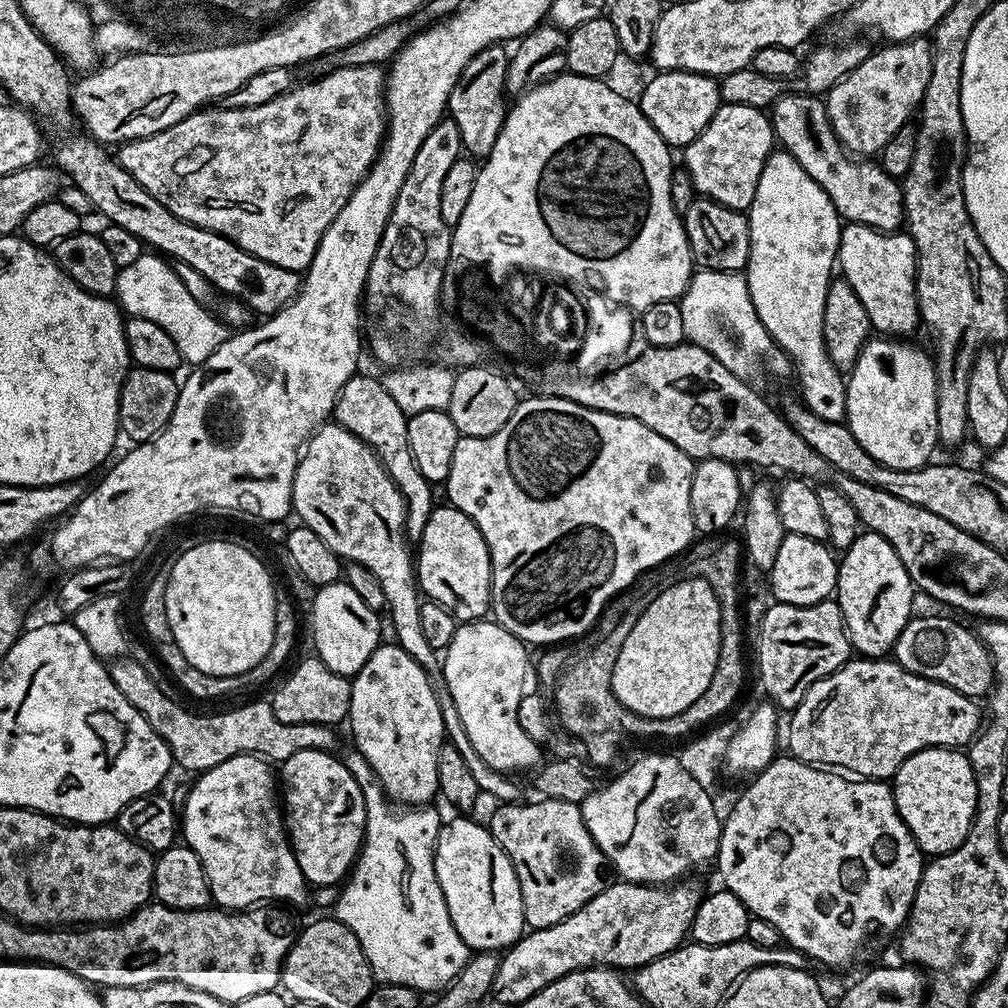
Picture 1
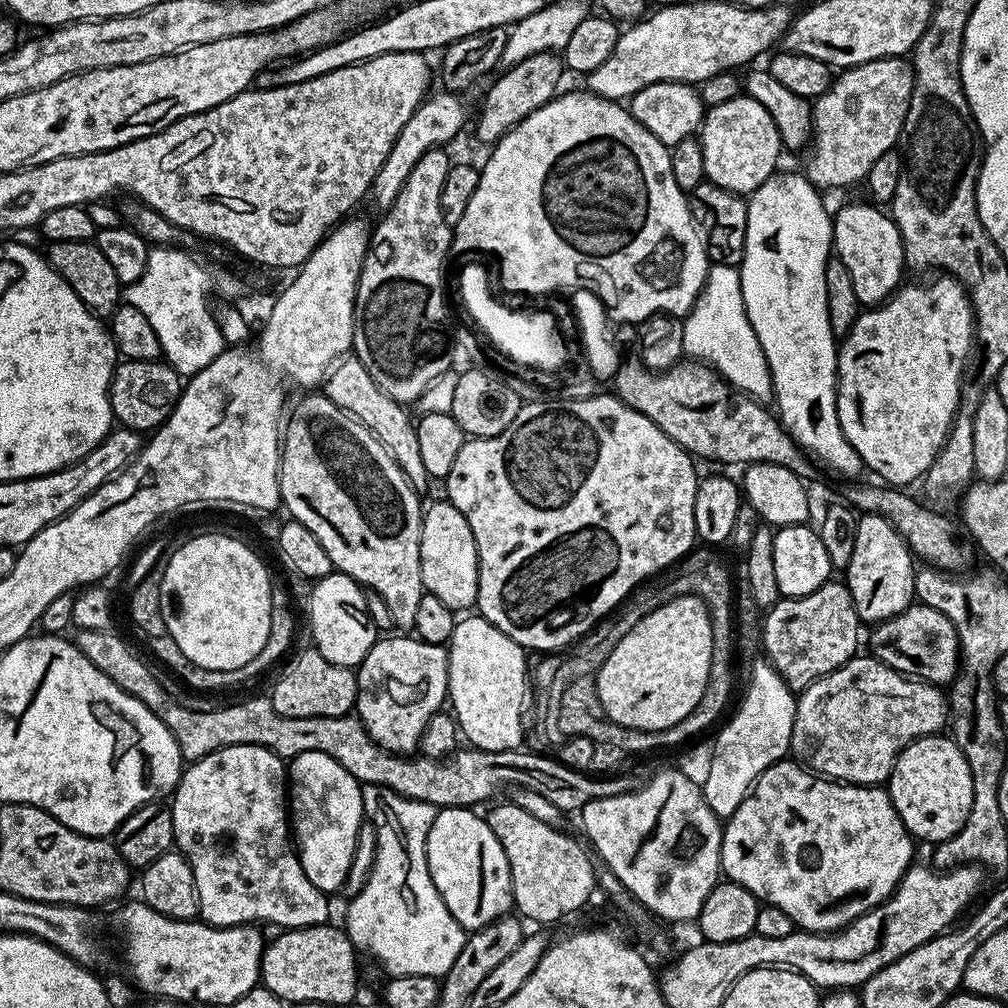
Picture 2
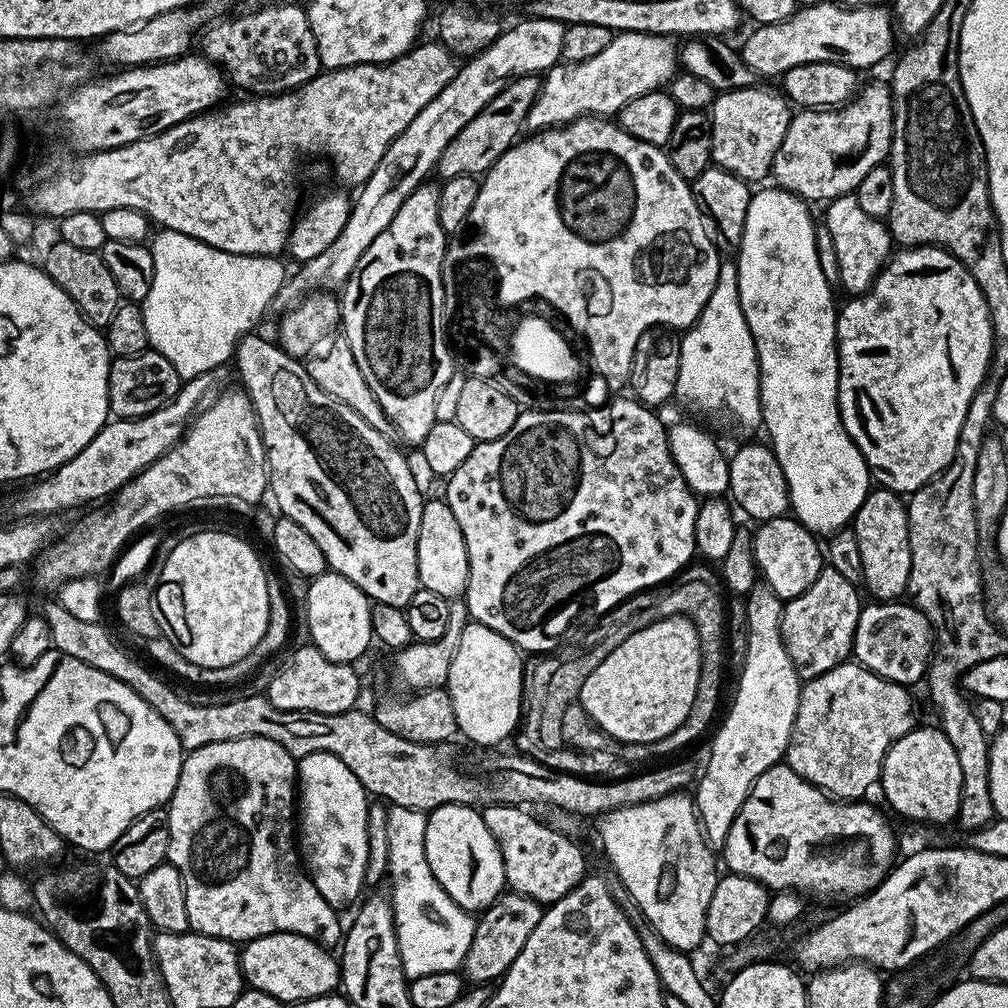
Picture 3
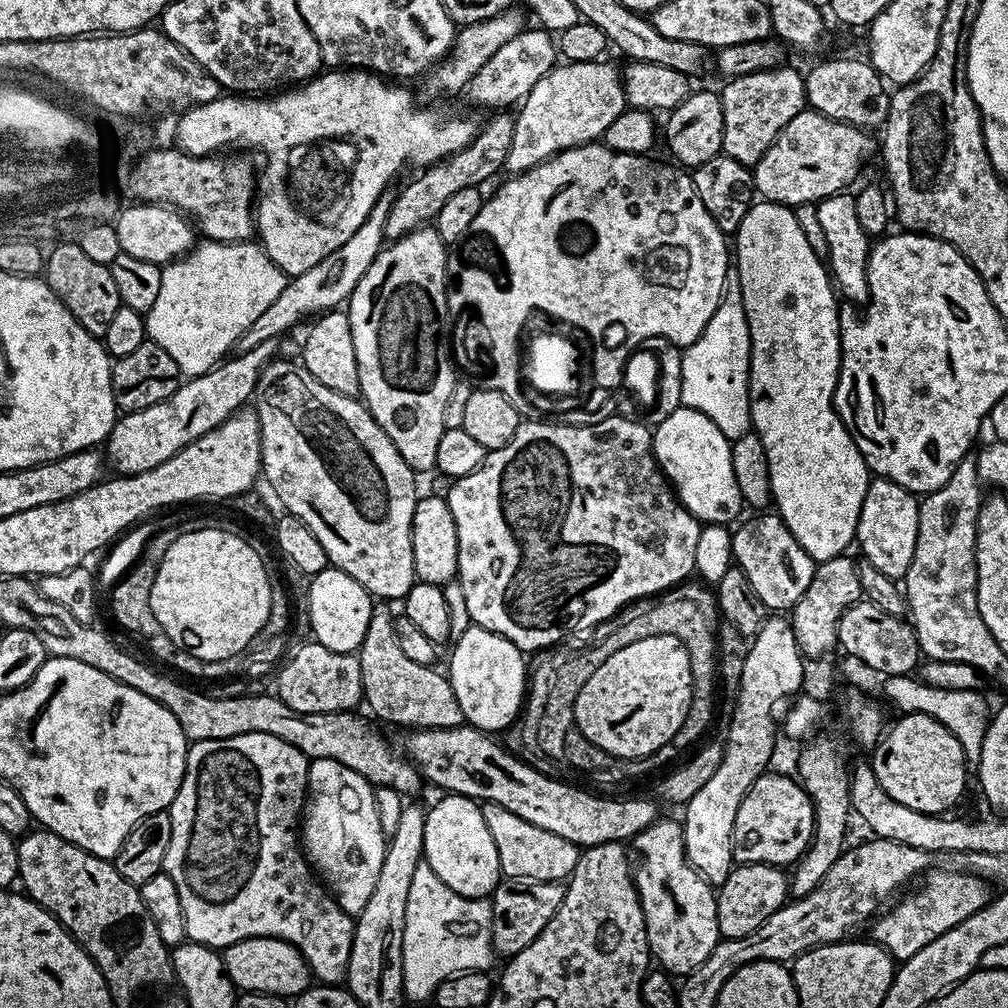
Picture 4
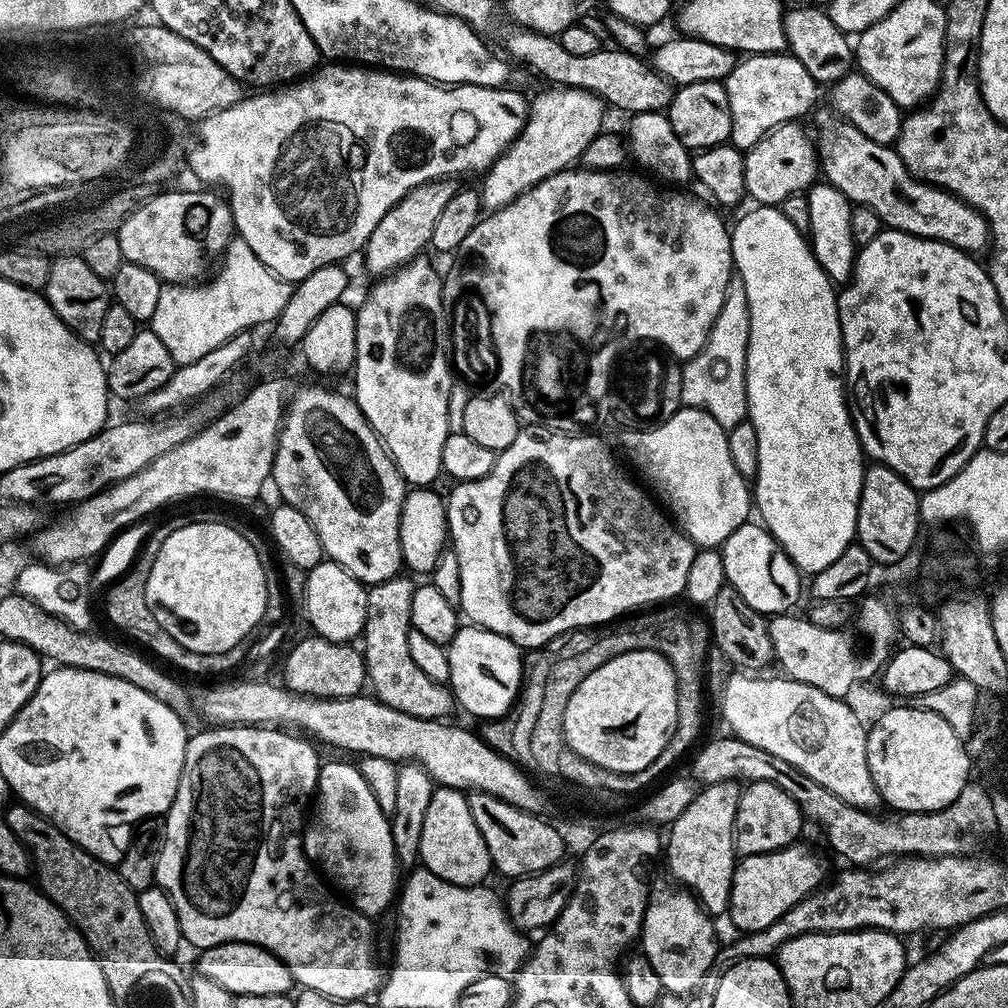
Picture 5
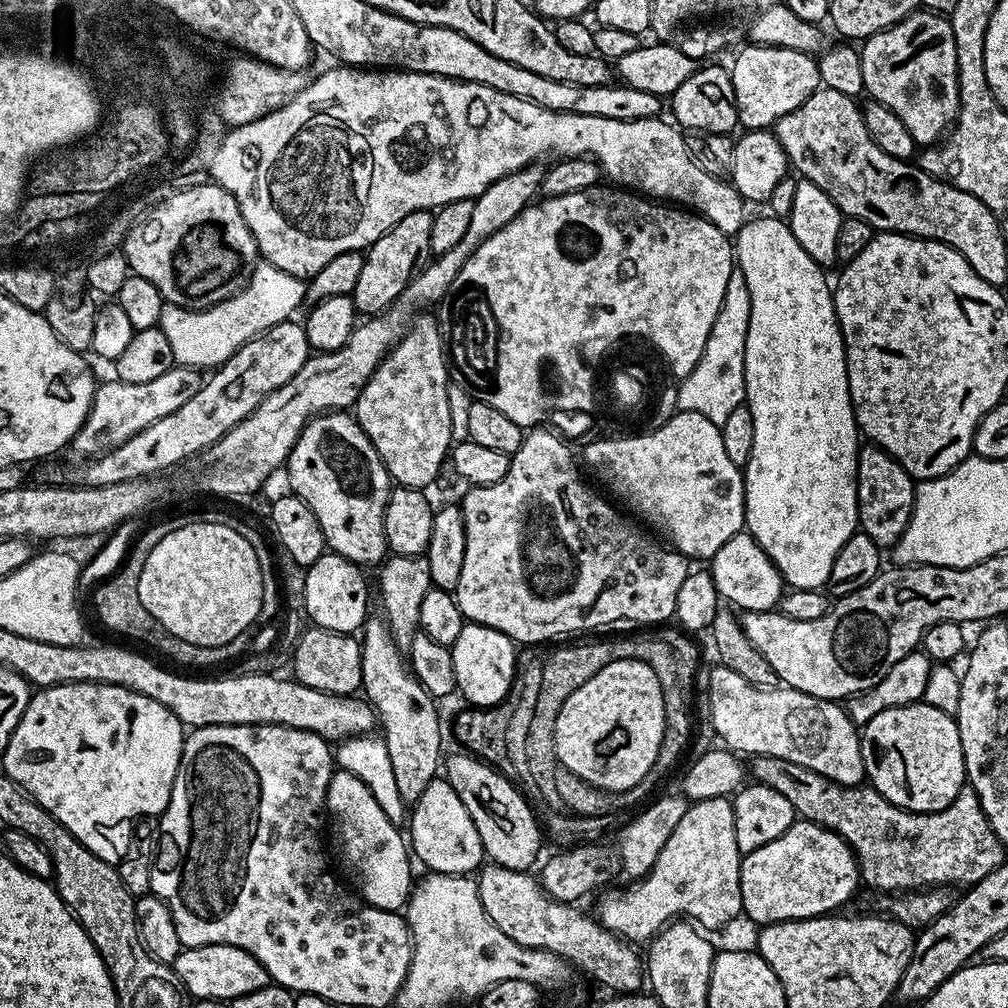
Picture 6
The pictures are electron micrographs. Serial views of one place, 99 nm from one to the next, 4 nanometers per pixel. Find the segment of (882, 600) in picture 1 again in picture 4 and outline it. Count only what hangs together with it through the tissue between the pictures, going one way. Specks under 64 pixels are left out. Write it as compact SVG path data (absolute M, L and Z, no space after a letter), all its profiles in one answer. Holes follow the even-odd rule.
M883 478L869 479L856 527L855 543L860 544L859 555L874 562L874 566L882 570L882 574L903 578L910 566L910 558L914 558L914 542L918 542L919 509L920 500L898 486L898 482Z

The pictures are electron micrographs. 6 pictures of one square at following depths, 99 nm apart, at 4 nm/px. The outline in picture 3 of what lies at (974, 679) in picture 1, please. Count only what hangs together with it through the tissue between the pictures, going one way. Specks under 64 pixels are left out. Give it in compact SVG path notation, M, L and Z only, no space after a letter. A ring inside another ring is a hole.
M868 602L861 607L852 643L855 663L895 684L913 686L925 679L934 651L931 622L911 602Z

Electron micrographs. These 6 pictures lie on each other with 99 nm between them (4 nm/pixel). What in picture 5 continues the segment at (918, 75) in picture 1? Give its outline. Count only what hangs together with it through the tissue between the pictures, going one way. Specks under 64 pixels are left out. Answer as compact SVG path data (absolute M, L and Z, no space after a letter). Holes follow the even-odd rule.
M793 122L778 126L766 138L762 138L753 148L744 152L744 165L746 166L746 193L756 199L760 206L778 206L786 198L799 196L805 190L812 187L818 180L818 157L813 137L806 131L803 123Z

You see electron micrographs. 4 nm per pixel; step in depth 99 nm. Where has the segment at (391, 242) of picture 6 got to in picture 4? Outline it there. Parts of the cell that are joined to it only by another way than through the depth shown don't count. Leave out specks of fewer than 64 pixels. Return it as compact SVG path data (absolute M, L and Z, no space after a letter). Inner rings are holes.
M496 110L489 116L492 117L485 124L483 121L479 125L475 138L465 148L417 171L416 177L397 196L394 196L384 227L385 237L403 236L405 232L417 226L424 226L435 221L438 210L442 210L442 205L455 191L480 188L496 171L504 168L506 154L510 154L510 142L514 142L516 117L508 110Z

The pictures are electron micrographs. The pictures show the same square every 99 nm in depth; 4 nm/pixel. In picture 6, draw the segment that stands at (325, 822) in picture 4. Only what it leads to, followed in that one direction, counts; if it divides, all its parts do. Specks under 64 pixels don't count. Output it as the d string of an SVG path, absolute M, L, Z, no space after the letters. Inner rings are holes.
M343 770L333 771L328 787L327 815L332 815L336 840L340 843L340 860L352 875L355 891L365 904L387 912L400 912L412 895L413 857L409 845L400 837L401 829L382 814L374 794L355 776ZM409 856L409 857L408 857Z

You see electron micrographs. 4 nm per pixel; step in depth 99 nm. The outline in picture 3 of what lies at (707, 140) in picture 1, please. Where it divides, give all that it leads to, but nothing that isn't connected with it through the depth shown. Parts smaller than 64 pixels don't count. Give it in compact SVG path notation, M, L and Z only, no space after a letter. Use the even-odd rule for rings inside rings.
M753 86L751 88L730 88L721 91L712 102L712 164L718 168L730 170L738 178L755 182L763 176L767 177L772 170L778 146L782 146L782 138L786 138L786 130L794 115L789 101L779 91L771 92L768 88Z

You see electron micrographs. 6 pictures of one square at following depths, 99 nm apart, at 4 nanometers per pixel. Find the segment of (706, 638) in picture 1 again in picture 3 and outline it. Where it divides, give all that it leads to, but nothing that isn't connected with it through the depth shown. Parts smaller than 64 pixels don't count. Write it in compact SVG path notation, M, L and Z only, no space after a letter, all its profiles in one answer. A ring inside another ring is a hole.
M685 616L654 621L630 635L590 674L578 702L585 714L621 745L649 744L666 738L690 714L700 677L700 639Z

